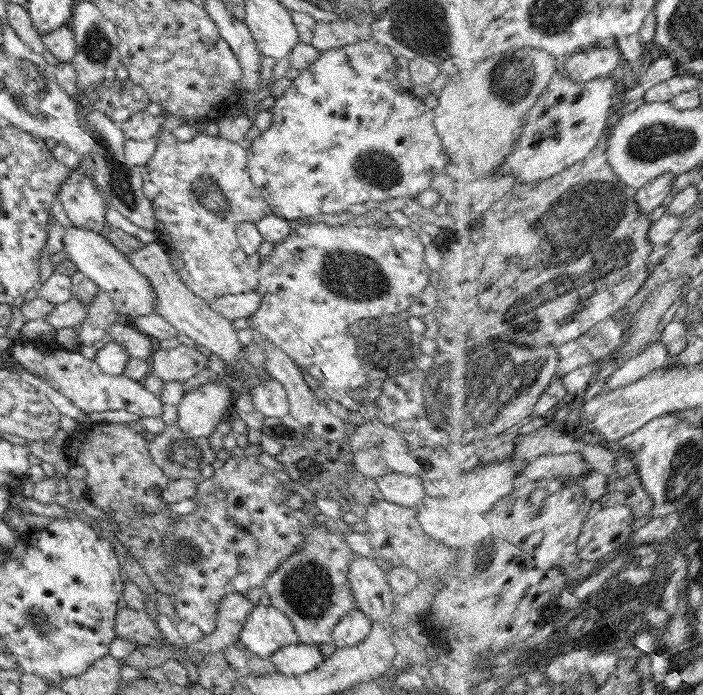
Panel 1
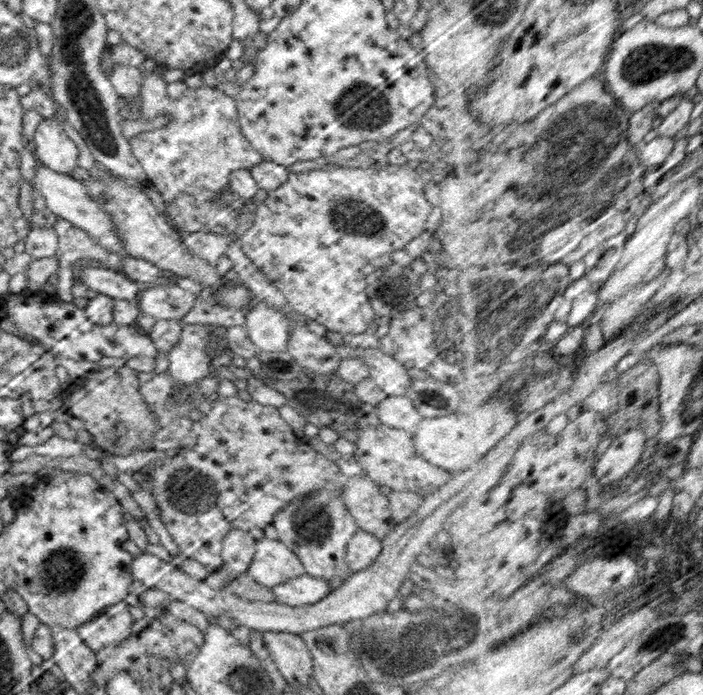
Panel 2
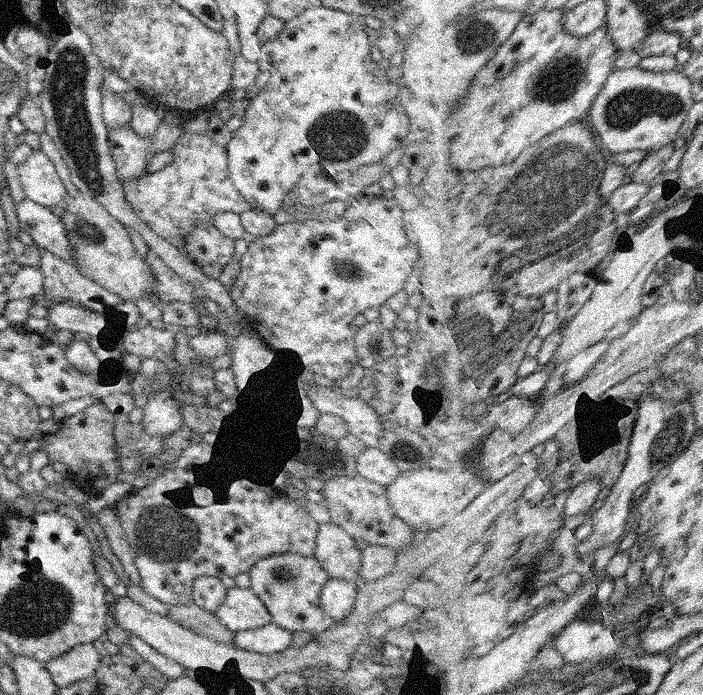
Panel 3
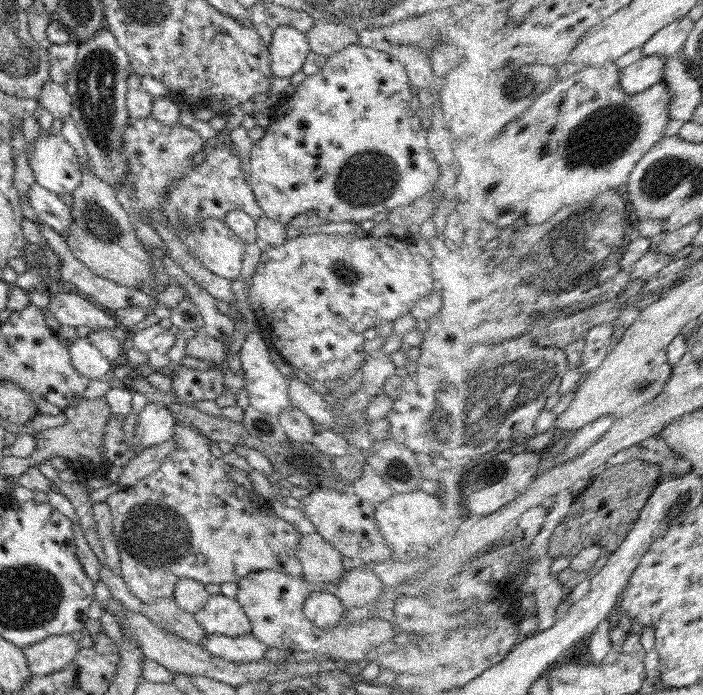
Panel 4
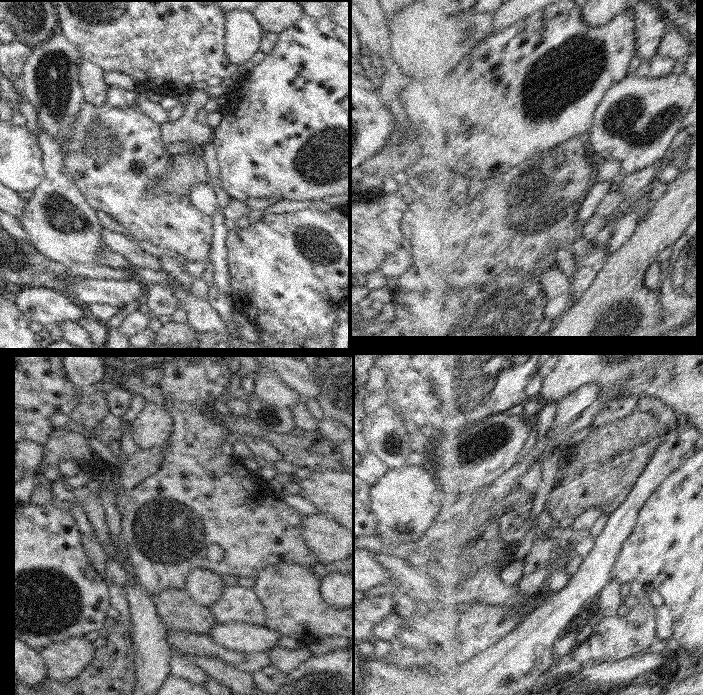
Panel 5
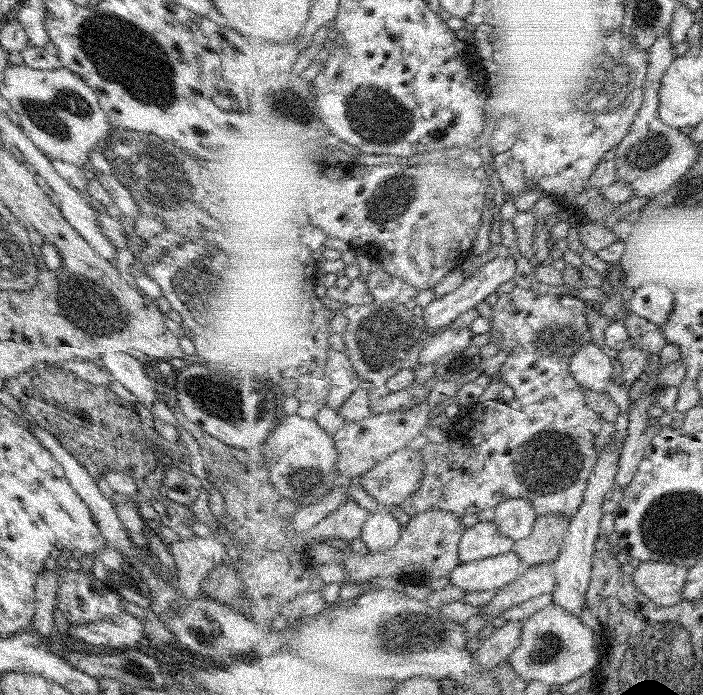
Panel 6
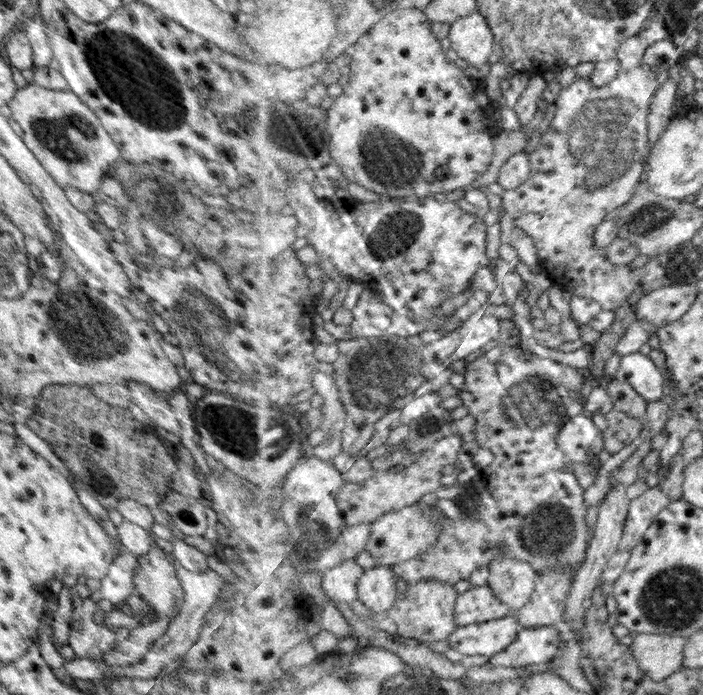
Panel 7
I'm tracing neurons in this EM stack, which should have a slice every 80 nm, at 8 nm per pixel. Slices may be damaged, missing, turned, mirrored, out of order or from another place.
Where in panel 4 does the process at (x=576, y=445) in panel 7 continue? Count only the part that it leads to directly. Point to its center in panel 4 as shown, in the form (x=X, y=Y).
(x=155, y=426)

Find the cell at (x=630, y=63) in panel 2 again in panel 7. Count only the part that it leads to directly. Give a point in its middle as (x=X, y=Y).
(x=62, y=135)

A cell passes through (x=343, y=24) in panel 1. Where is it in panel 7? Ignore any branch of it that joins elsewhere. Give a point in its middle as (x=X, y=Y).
(x=451, y=4)

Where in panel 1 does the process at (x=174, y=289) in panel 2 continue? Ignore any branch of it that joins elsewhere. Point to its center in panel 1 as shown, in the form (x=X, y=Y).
(x=180, y=364)

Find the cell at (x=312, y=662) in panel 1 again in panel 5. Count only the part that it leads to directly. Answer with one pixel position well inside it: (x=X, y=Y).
(x=237, y=637)

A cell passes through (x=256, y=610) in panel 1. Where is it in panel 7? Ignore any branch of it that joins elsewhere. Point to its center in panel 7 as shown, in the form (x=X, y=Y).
(x=478, y=605)

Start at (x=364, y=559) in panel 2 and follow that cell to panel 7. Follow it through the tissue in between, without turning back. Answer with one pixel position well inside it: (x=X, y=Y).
(x=376, y=590)

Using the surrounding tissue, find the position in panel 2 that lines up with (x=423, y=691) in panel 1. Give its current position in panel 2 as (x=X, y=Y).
(x=440, y=612)

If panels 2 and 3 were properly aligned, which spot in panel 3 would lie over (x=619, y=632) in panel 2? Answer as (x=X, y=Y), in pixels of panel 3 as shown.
(x=591, y=694)

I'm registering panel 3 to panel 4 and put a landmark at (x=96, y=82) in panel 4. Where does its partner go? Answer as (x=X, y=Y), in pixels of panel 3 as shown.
(x=66, y=88)

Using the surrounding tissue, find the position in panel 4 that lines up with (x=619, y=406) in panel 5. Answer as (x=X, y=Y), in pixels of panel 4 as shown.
(x=624, y=450)

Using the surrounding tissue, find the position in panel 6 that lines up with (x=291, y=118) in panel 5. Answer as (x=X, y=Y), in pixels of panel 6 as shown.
(x=406, y=70)

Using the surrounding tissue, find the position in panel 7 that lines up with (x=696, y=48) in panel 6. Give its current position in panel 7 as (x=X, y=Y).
(x=691, y=119)

